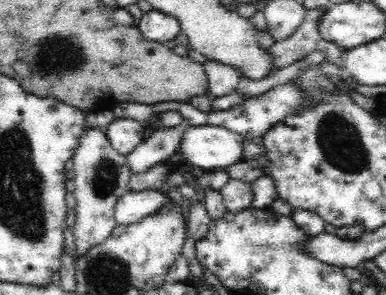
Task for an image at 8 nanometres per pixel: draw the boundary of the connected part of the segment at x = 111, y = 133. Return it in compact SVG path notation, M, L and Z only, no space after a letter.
M115 119L108 124L108 129L104 132L110 145L119 153L126 157L138 144L143 142L144 123L134 119Z

